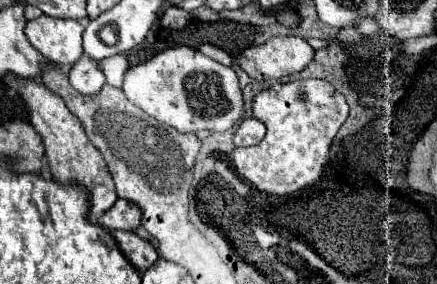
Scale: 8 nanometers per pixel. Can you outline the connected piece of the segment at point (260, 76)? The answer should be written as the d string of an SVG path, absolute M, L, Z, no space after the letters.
M274 36L272 40L260 46L246 48L242 56L236 58L236 64L254 80L276 80L276 78L284 78L284 76L300 72L312 62L312 58L314 58L314 48L306 40L298 36Z

